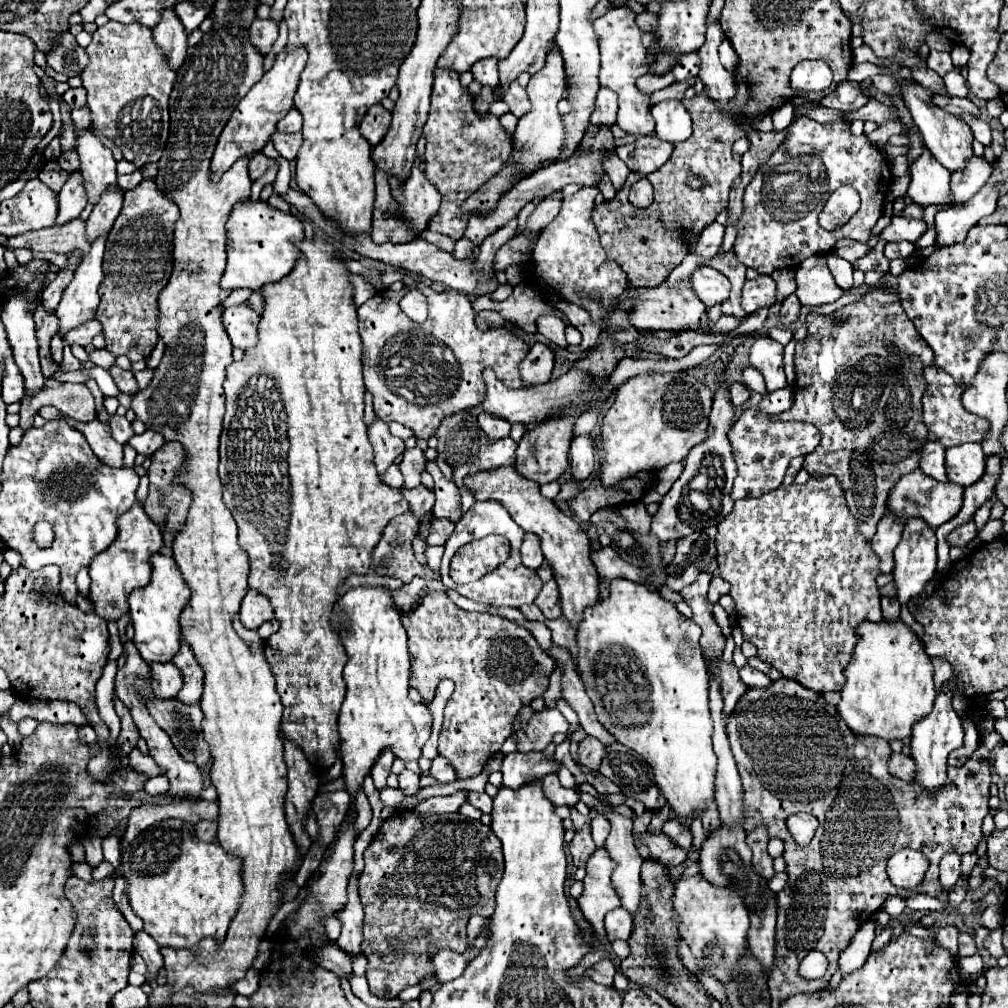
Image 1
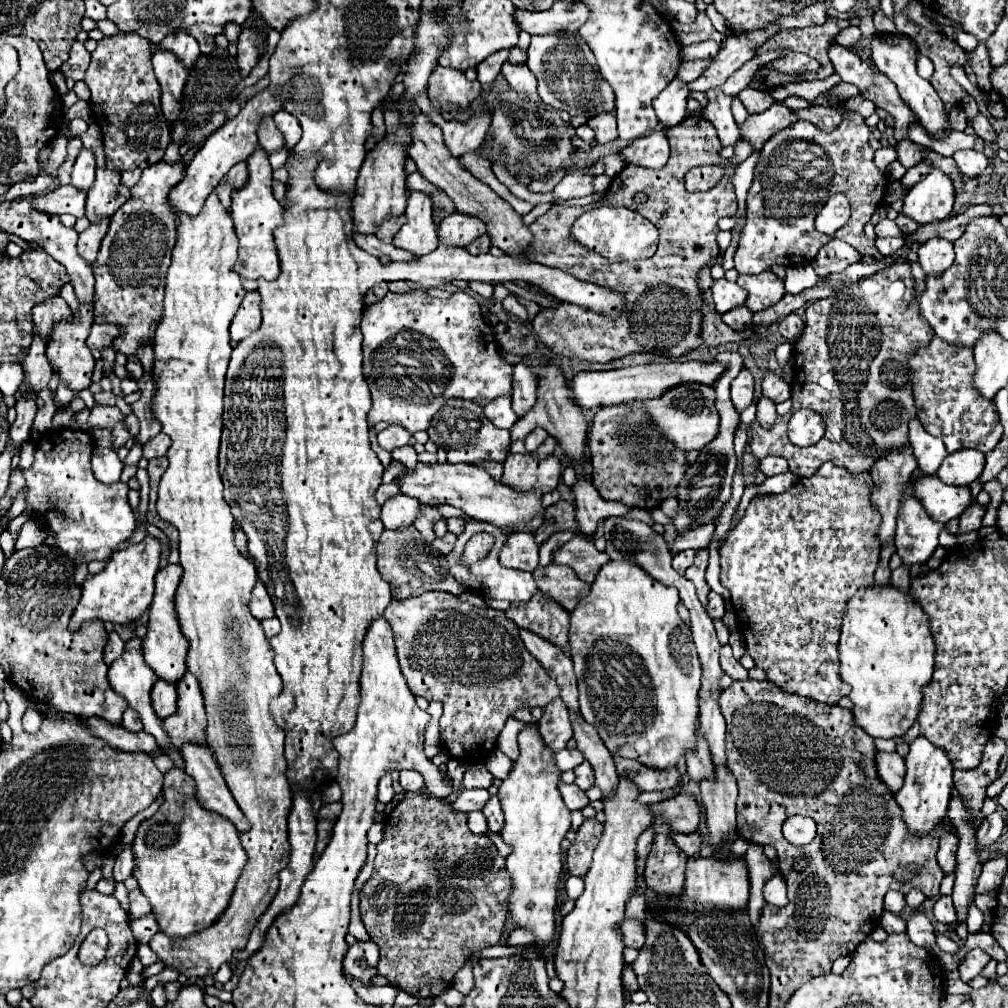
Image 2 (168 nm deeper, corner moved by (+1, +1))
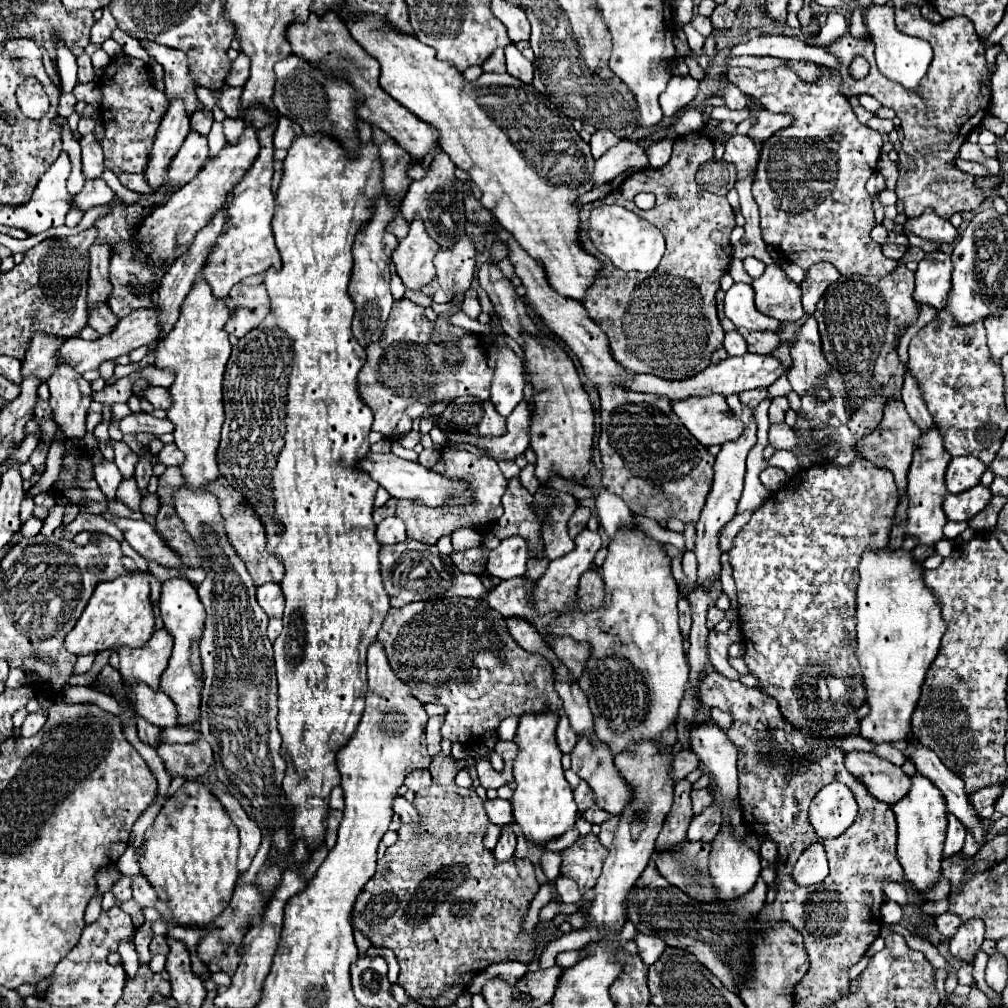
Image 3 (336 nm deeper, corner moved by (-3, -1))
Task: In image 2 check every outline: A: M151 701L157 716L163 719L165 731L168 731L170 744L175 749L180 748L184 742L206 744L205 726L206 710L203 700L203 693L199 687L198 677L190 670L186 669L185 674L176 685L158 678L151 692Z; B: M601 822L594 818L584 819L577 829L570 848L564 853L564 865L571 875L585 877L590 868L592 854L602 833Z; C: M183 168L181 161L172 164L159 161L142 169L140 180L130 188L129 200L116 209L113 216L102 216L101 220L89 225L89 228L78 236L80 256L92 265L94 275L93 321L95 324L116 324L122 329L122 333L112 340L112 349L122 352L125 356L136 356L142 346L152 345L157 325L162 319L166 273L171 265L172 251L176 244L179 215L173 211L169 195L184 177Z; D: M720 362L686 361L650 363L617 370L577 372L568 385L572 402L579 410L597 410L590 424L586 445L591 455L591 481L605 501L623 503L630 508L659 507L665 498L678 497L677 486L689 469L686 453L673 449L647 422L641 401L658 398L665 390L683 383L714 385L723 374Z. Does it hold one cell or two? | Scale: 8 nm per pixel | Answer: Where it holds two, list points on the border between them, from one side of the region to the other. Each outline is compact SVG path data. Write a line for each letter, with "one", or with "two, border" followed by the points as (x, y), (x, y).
A: two, border (176, 685), (177, 699), (175, 710), (163, 719)
B: one
C: two, border (110, 217), (108, 228), (100, 241), (97, 255), (92, 265)
D: two, border (640, 401), (636, 400), (618, 406), (601, 407), (597, 411)

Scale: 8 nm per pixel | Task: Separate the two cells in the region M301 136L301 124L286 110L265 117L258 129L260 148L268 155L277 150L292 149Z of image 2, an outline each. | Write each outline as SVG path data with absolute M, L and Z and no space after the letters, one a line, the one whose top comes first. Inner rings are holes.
M286 110L276 112L272 117L277 129L285 137L288 149L292 149L302 136L301 124L297 121L296 116L289 114Z
M265 117L258 129L259 144L262 151L271 155L277 150L287 150L288 145L283 134L274 124L273 117Z

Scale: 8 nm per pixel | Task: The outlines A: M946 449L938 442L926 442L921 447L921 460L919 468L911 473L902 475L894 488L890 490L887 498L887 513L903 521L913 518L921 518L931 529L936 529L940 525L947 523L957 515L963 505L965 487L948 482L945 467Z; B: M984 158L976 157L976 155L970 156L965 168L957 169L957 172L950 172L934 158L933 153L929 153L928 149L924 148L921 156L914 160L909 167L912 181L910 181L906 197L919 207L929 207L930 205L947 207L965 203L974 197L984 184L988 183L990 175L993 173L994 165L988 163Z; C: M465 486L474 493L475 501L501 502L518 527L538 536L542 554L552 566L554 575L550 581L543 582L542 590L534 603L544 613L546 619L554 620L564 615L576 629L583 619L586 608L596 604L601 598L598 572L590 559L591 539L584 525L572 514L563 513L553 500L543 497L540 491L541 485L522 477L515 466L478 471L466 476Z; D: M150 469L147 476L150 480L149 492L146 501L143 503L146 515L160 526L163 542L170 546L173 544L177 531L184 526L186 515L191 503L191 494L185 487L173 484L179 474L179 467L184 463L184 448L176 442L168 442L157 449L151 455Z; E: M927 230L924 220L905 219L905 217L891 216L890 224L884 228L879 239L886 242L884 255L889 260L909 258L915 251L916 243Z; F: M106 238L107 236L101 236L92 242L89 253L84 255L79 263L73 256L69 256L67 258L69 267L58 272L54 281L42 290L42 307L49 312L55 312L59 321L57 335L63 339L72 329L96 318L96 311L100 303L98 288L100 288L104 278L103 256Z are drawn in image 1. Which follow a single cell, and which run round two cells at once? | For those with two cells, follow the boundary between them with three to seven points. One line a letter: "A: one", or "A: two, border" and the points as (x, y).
A: two, border (919, 467), (931, 478), (947, 482)
B: two, border (951, 172), (949, 187), (953, 203)
C: two, border (553, 577), (559, 593), (562, 614)
D: one
E: two, border (886, 242), (908, 240), (913, 244)
F: two, border (78, 263), (74, 267), (70, 282), (63, 290), (55, 312)

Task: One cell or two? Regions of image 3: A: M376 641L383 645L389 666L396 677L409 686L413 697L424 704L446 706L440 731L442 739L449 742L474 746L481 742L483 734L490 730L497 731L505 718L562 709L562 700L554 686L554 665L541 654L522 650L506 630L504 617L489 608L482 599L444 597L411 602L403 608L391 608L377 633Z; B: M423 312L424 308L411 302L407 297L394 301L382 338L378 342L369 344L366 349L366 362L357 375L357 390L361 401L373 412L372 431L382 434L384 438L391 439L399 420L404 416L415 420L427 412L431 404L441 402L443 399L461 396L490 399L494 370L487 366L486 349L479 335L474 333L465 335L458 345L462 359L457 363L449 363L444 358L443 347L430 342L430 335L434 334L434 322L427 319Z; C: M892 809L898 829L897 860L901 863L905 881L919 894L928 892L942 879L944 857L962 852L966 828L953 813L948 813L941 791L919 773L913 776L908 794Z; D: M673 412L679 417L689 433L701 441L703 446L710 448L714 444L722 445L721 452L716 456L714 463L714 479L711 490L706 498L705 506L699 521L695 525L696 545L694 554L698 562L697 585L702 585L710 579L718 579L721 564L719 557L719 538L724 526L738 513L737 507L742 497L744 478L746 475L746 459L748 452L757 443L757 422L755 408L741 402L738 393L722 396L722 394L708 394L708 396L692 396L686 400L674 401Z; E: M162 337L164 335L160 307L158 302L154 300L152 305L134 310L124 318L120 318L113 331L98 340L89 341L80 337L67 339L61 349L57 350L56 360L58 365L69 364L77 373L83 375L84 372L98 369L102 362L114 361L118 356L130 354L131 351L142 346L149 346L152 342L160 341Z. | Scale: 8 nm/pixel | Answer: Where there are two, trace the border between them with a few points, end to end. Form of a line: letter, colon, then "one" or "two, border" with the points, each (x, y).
A: one
B: one
C: two, border (947, 812), (947, 825), (942, 850), (944, 856)
D: two, border (726, 396), (726, 404), (742, 422), (743, 428), (739, 437), (726, 441), (722, 445)
E: one

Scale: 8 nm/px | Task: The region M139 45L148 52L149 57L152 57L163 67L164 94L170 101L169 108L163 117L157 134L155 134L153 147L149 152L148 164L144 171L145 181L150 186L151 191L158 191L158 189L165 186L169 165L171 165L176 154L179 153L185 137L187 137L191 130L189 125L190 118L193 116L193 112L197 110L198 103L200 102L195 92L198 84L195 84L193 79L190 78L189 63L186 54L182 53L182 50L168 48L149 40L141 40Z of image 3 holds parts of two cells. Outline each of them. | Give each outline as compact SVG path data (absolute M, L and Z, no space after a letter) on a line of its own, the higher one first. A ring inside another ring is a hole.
M141 40L139 45L148 52L149 57L152 57L163 67L166 98L169 101L181 99L190 119L193 112L197 110L200 101L195 92L198 84L195 84L190 78L186 54L182 53L182 50L168 48L149 40Z
M182 100L170 101L169 108L155 134L144 171L145 181L151 191L158 191L165 186L169 165L179 153L185 137L191 130L189 123L190 119Z

